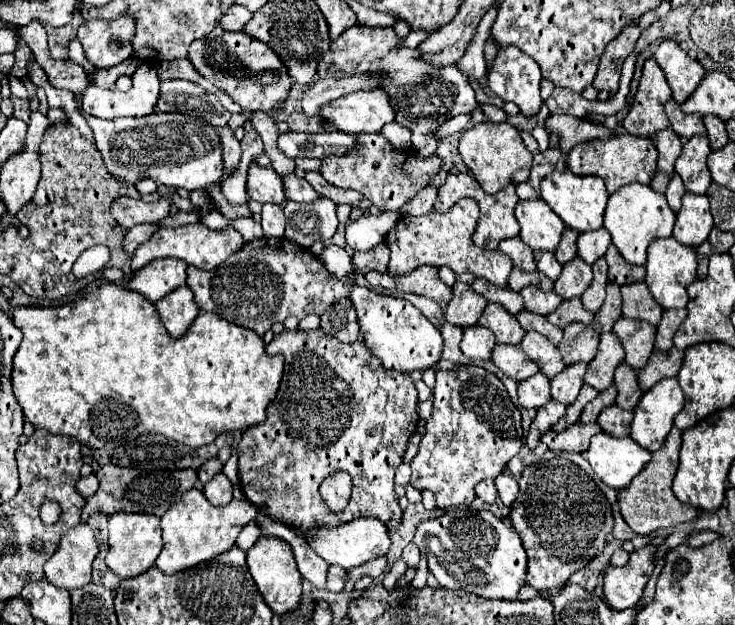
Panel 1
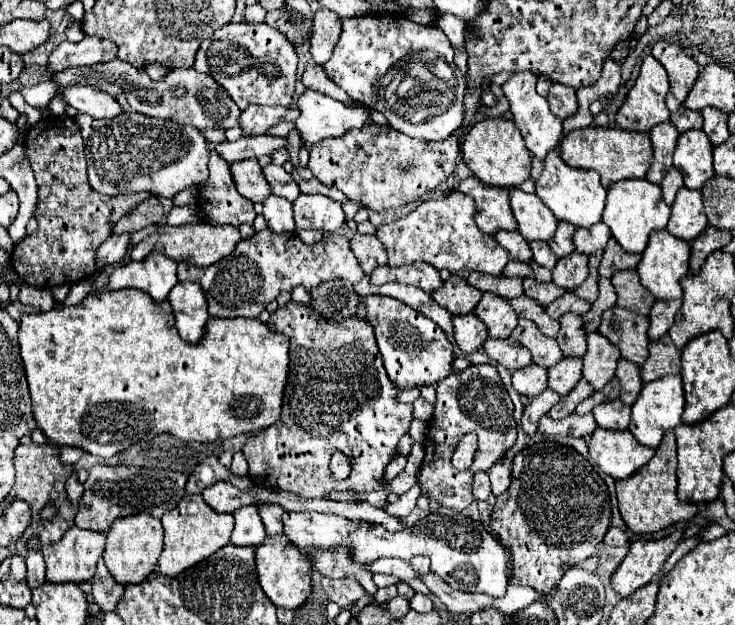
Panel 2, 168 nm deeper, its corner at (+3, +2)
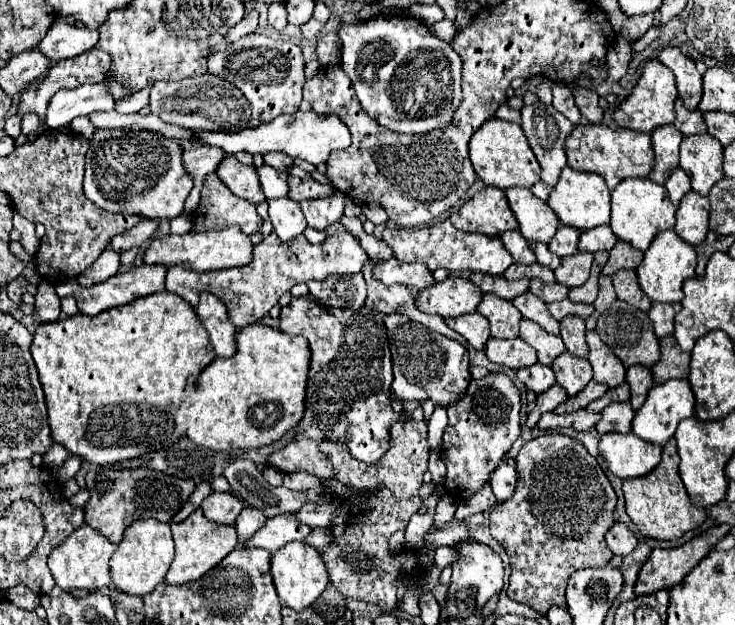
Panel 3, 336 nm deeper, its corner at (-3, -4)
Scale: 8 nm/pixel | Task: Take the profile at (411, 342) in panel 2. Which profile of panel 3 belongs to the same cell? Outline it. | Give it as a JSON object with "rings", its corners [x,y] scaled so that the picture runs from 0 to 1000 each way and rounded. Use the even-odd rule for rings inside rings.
{"rings":[[[546,501],[524,504],[521,514],[527,523],[529,558],[535,571],[537,606],[532,622],[546,642],[586,638],[595,648],[608,651],[619,638],[630,635],[630,626],[635,622],[641,600],[638,600],[638,565],[627,549],[605,536],[589,533],[586,526],[554,510],[554,504]]]}

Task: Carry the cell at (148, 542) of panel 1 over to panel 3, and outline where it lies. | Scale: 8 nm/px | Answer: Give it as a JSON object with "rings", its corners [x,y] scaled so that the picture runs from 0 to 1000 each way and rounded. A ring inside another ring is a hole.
{"rings":[[[214,830],[184,834],[170,846],[165,869],[151,888],[151,926],[156,939],[176,952],[197,952],[205,949],[222,926],[235,898],[235,862],[227,837],[216,837]]]}

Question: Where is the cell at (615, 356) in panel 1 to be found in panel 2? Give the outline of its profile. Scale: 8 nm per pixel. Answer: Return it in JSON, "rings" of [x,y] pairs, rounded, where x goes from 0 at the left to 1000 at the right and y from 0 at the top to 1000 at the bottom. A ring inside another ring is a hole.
{"rings":[[[799,533],[799,568],[793,571],[793,603],[807,616],[807,622],[818,622],[829,606],[837,603],[842,578],[842,558],[837,558],[820,536],[815,533]]]}

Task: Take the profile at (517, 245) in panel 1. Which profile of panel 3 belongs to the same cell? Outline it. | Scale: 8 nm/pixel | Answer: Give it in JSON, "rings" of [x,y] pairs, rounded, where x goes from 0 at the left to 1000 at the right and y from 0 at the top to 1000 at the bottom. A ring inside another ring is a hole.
{"rings":[[[687,370],[682,376],[682,386],[684,386],[687,398],[698,408],[701,421],[712,421],[712,424],[728,421],[728,405],[725,405],[722,392],[712,382],[712,376],[706,370]]]}

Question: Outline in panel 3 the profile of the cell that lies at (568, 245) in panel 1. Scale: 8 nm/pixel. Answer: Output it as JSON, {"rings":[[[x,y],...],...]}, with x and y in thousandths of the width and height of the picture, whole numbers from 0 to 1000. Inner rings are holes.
{"rings":[[[763,360],[755,373],[755,379],[747,389],[747,398],[758,408],[758,411],[774,411],[785,405],[785,389],[788,389],[788,376],[790,370],[785,370],[782,363],[774,360]]]}

